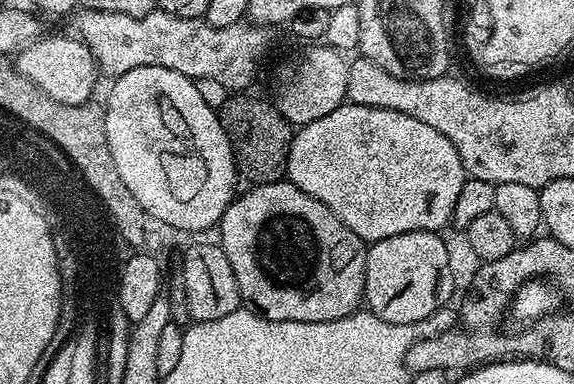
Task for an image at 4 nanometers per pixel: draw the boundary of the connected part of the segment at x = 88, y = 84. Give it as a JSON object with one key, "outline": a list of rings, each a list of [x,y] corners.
{"outline":[[[47,35],[27,43],[17,55],[18,70],[28,83],[39,88],[48,99],[65,105],[79,105],[92,98],[97,68],[91,51],[77,37]]]}

